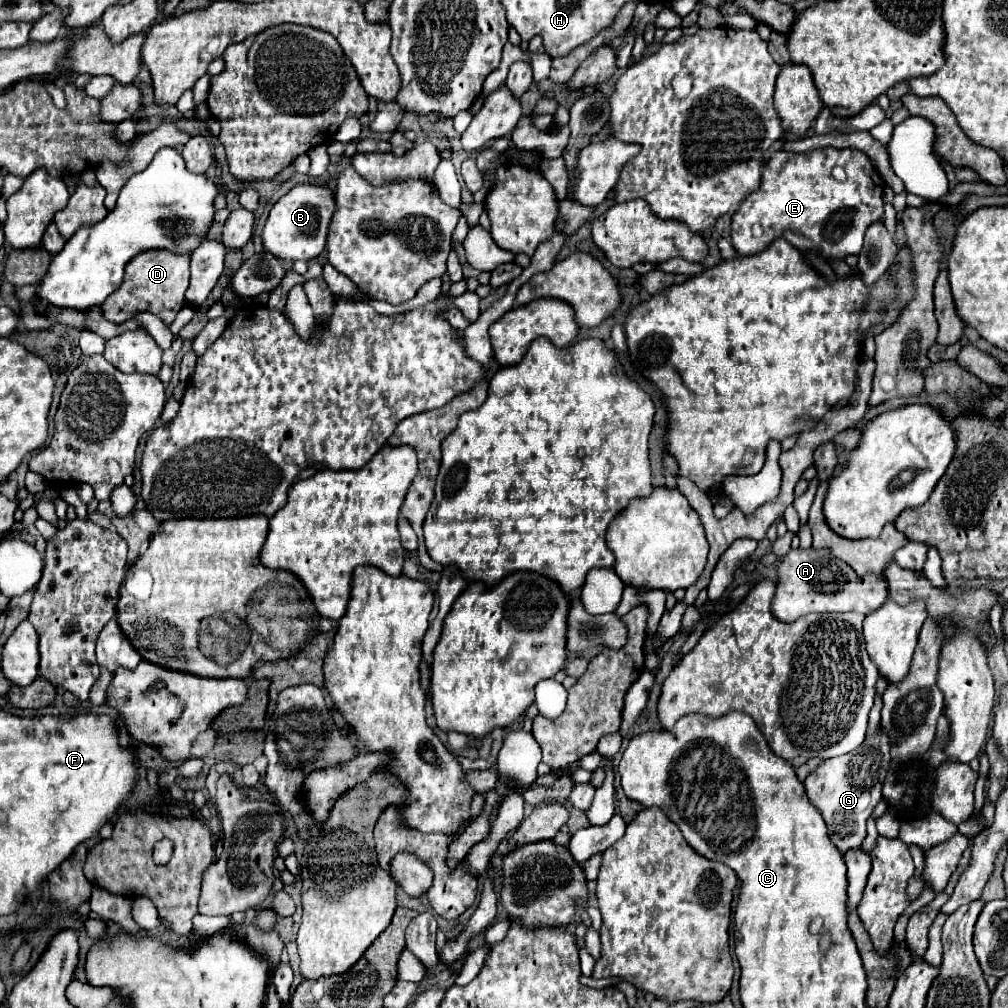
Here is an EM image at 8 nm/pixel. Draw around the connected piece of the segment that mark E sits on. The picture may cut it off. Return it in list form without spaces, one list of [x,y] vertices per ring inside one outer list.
[[[817,148],[809,154],[793,154],[785,150],[773,152],[765,164],[759,190],[749,194],[731,218],[731,244],[739,256],[757,254],[775,238],[785,238],[801,252],[815,250],[815,254],[825,260],[839,260],[849,254],[859,254],[863,248],[865,230],[883,216],[883,188],[883,178],[875,170],[869,156],[855,148]]]

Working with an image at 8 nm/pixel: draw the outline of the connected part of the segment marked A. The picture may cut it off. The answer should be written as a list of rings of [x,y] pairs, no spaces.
[[[789,550],[777,566],[777,590],[771,602],[771,610],[781,622],[793,622],[809,612],[859,612],[869,614],[887,600],[887,582],[883,576],[865,574],[857,576],[855,570],[833,558],[829,550]]]

